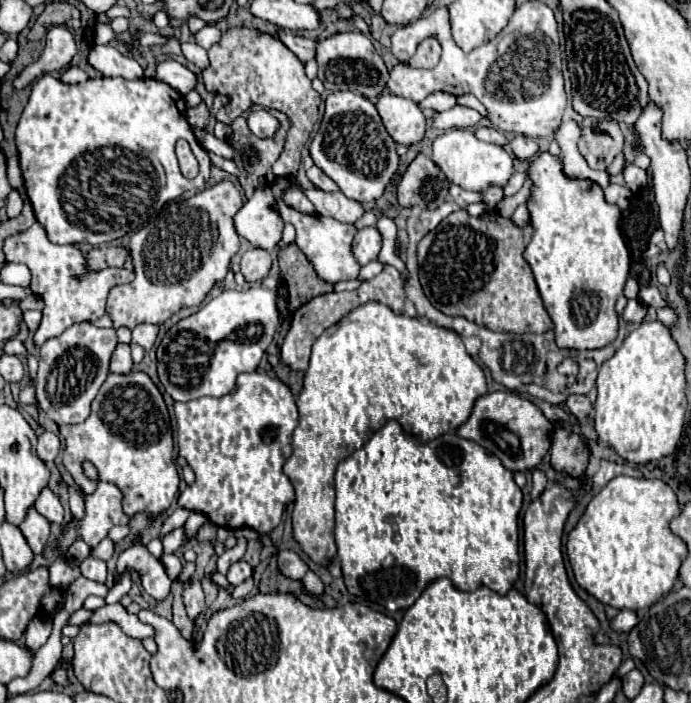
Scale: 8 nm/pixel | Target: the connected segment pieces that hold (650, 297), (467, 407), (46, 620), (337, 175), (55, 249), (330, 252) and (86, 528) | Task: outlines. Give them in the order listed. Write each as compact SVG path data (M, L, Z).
M654 285L640 287L638 299L642 299L646 305L652 305L652 307L666 307L666 301L660 297L660 293L658 293L658 289Z
M376 301L356 307L342 321L328 327L312 345L310 367L304 375L302 393L296 399L300 423L292 435L292 455L284 463L284 473L296 491L292 531L302 551L322 565L336 555L334 473L340 461L360 449L388 421L398 421L400 427L420 443L428 443L454 431L468 419L474 401L484 393L486 379L482 367L466 353L460 335L450 329L436 327L434 323L418 317L396 315L390 307Z
M34 617L26 629L26 647L38 651L52 633L52 619L50 617Z
M336 91L326 97L324 119L310 143L310 157L348 199L360 203L380 199L398 169L396 141L388 135L376 105L354 91Z
M34 223L28 231L6 237L4 257L6 261L12 261L12 263L24 263L30 269L32 273L30 289L32 293L44 299L42 323L32 337L36 347L42 347L50 337L58 337L74 323L100 319L104 315L108 291L120 283L130 283L134 279L134 273L128 269L102 269L98 273L86 273L84 255L78 251L78 247L50 243L40 223Z
M282 199L276 201L276 209L278 209L280 217L284 219L284 223L294 225L296 245L298 245L298 249L302 249L302 253L308 257L308 261L314 265L314 269L322 281L338 283L338 281L358 279L360 265L358 265L358 261L354 261L354 253L352 253L352 241L354 241L354 233L356 233L354 225L346 225L346 223L334 221L334 219L322 217L322 215L300 213L300 211L288 207Z
M100 481L96 491L86 497L86 519L82 521L78 533L74 523L68 525L64 535L60 537L62 553L68 549L68 545L74 541L76 535L80 535L88 545L96 547L114 525L126 525L128 515L122 511L122 493L116 485Z

